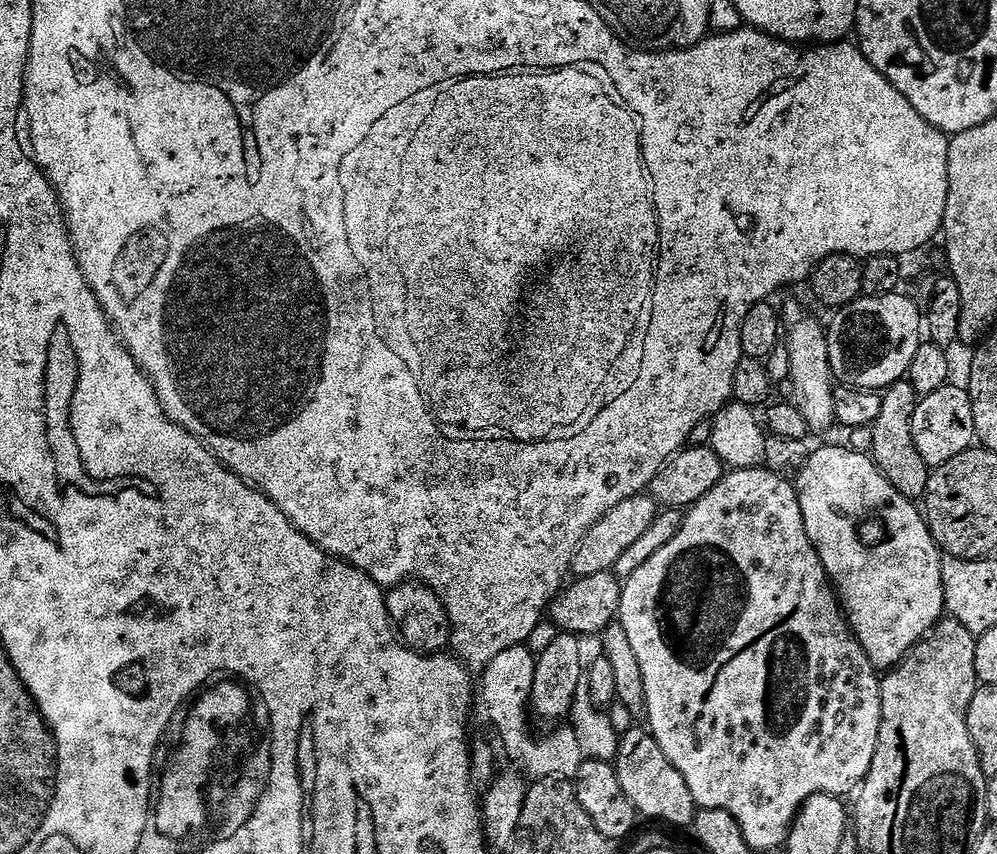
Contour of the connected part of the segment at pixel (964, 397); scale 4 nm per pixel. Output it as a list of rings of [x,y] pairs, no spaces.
[[[945,386],[921,399],[912,413],[912,437],[916,449],[935,470],[948,464],[958,454],[968,451],[977,439],[976,418],[972,412],[972,397],[963,387]]]

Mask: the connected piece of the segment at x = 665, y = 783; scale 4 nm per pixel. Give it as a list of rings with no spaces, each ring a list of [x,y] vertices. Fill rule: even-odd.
[[[655,739],[640,740],[628,753],[625,751],[620,759],[615,761],[616,772],[620,776],[622,788],[630,802],[634,802],[637,813],[641,817],[653,816],[656,820],[665,820],[668,824],[691,825],[698,815],[696,799],[692,797],[686,778],[666,758],[666,754]]]

